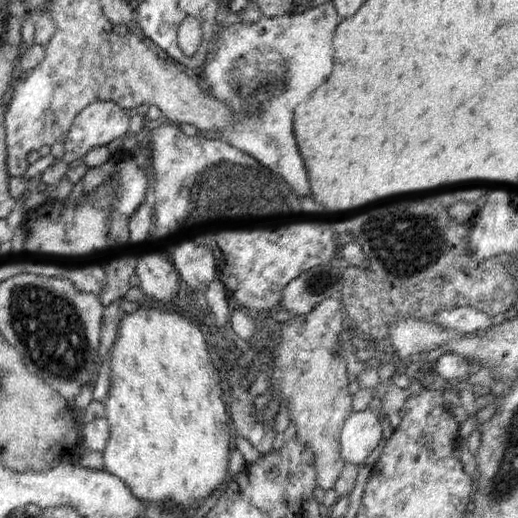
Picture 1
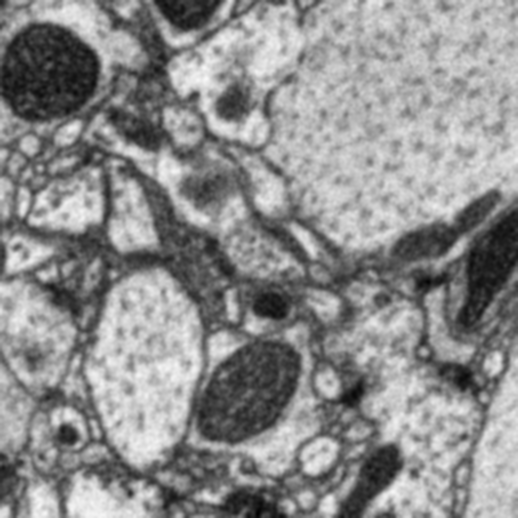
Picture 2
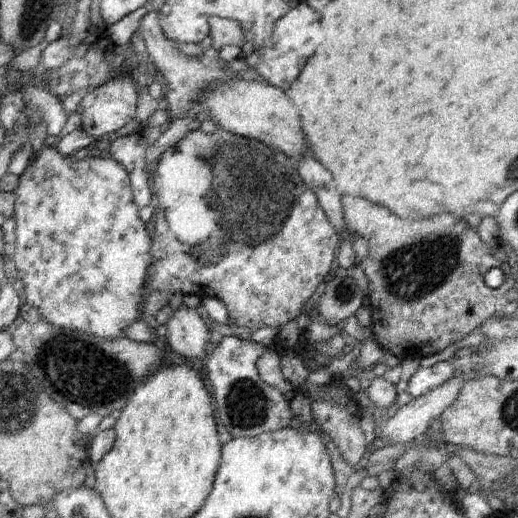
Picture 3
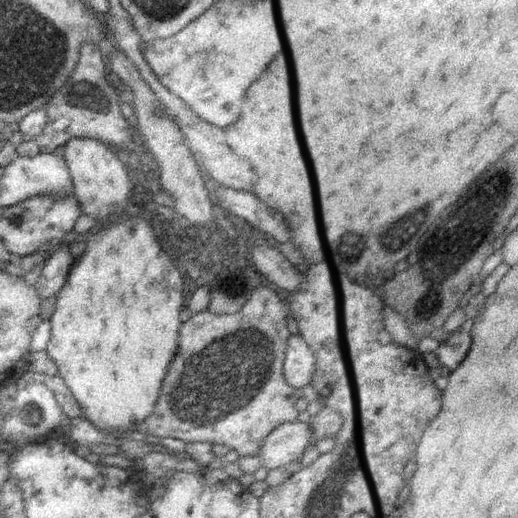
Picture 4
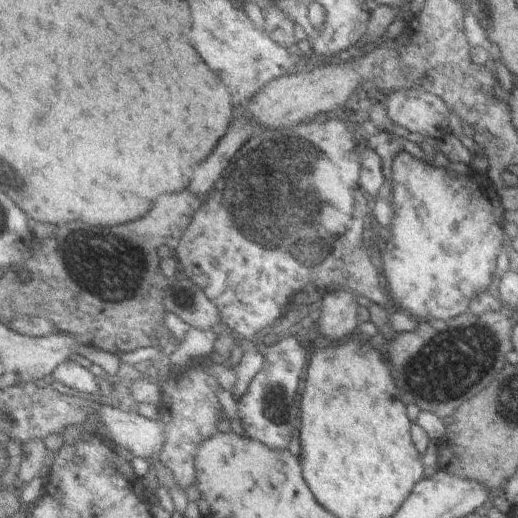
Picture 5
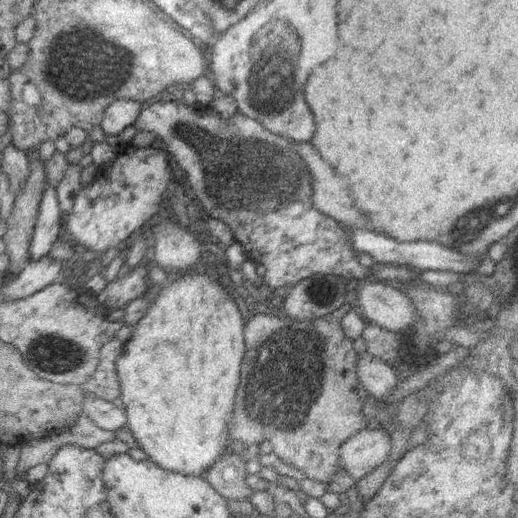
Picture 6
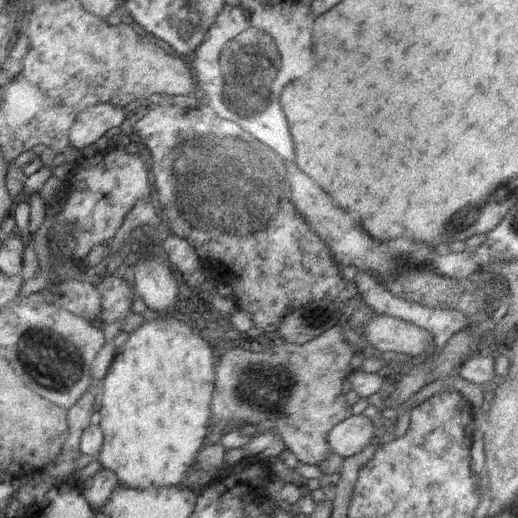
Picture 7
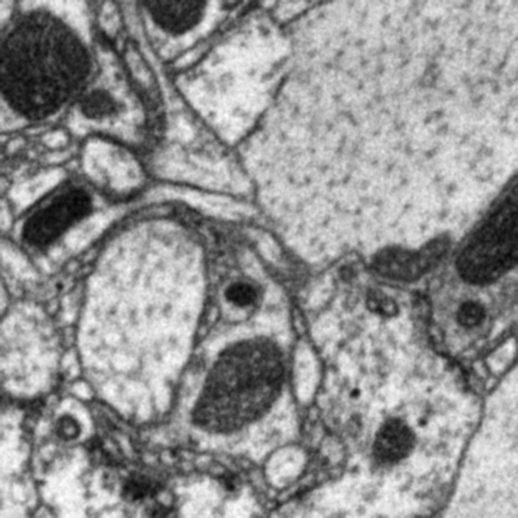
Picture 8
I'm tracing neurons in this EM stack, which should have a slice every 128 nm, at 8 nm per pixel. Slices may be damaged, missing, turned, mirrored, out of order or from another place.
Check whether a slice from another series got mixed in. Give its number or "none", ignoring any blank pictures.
none

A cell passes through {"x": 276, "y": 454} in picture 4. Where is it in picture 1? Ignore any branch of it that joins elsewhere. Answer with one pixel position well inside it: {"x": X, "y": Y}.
{"x": 360, "y": 436}

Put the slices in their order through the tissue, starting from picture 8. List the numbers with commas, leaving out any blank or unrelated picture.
8, 4, 2, 6, 7, 1, 5, 3

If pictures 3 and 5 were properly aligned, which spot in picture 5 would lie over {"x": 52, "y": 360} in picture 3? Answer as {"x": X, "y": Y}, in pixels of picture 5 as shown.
{"x": 465, "y": 360}

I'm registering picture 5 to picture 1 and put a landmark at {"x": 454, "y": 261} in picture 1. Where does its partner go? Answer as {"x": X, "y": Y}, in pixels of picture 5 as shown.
{"x": 63, "y": 278}

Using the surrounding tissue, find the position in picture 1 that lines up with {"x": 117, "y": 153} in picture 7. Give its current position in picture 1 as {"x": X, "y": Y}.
{"x": 117, "y": 171}

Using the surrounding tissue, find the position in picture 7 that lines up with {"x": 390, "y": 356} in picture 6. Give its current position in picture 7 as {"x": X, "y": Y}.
{"x": 367, "y": 366}

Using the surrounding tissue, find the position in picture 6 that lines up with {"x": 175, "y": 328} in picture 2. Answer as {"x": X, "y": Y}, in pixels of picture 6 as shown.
{"x": 210, "y": 314}

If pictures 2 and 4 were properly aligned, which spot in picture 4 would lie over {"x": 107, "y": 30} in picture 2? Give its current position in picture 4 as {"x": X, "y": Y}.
{"x": 82, "y": 15}

